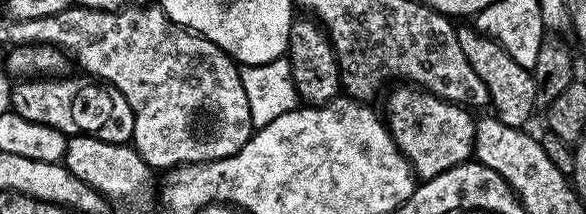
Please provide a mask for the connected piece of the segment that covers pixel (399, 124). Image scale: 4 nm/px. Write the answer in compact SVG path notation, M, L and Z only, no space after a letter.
M397 84L393 88L383 114L387 119L389 135L418 179L434 178L439 176L439 172L447 172L447 168L455 168L474 157L473 141L477 126L474 115L469 115L464 105L428 94L420 86L412 84Z

